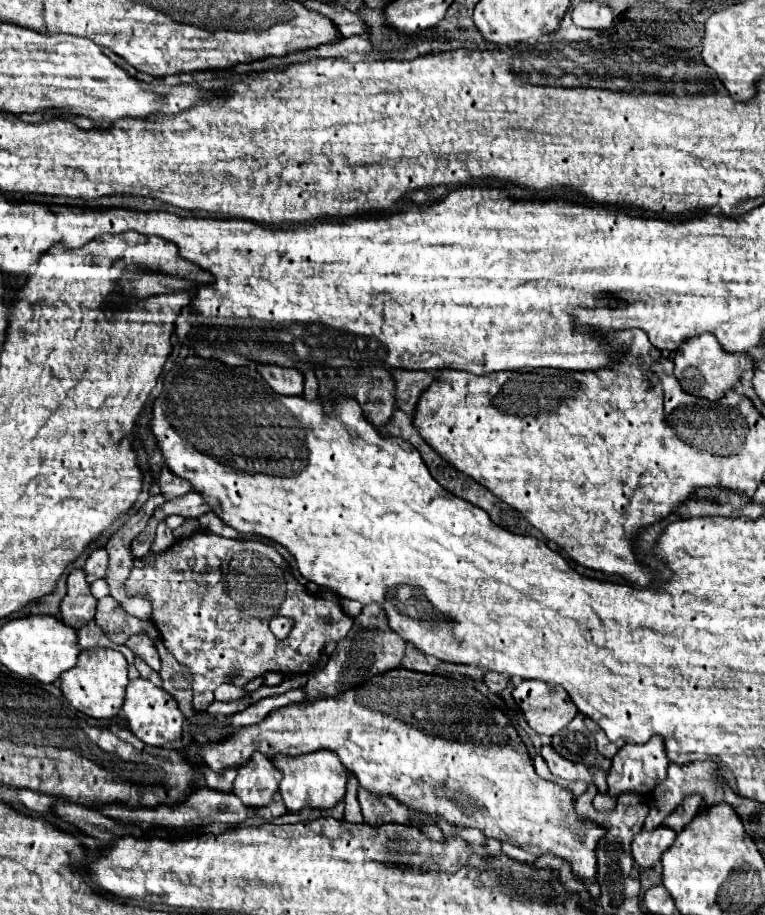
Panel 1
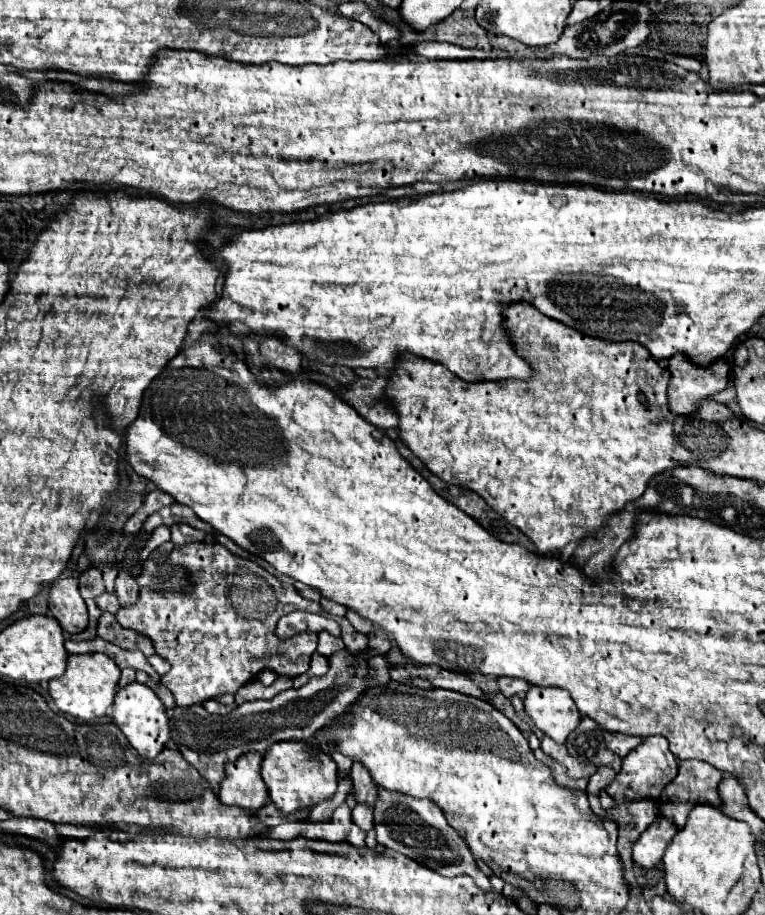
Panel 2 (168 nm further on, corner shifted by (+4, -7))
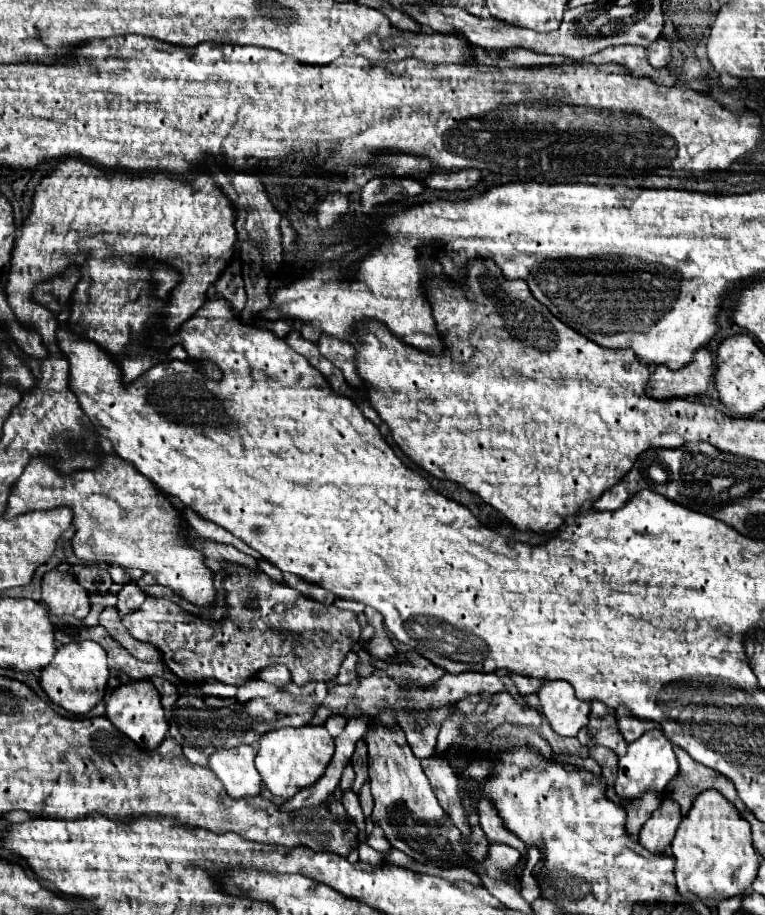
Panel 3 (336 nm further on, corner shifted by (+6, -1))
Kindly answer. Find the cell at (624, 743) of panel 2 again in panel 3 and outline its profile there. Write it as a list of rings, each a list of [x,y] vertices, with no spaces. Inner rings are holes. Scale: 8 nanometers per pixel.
[[[618,711],[618,725],[620,725],[620,731],[622,731],[624,739],[626,739],[628,743],[632,743],[632,741],[636,741],[646,729],[652,729],[656,723],[644,721],[644,719],[636,719],[636,717],[628,715],[628,713],[624,715],[624,713]],[[642,729],[644,729],[644,731],[642,731]]]

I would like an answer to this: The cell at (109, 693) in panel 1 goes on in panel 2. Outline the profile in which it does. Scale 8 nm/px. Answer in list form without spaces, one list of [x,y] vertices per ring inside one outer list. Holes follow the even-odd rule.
[[[88,653],[88,655],[68,655],[68,667],[62,677],[50,681],[50,697],[62,713],[72,715],[80,721],[92,721],[106,715],[112,707],[114,695],[118,691],[120,667],[104,653]]]

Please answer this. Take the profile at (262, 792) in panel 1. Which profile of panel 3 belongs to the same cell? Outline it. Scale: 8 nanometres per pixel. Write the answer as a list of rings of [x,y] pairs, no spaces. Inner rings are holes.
[[[238,745],[232,749],[216,751],[210,757],[208,767],[222,781],[230,797],[234,799],[250,797],[250,795],[258,795],[262,787],[260,775],[254,767],[254,757],[256,757],[254,747]]]

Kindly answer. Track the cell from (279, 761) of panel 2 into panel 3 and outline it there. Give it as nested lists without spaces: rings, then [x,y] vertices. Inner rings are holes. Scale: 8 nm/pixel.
[[[322,725],[286,727],[262,735],[258,743],[256,769],[262,777],[262,783],[272,795],[292,799],[300,789],[316,783],[324,775],[332,755],[334,755],[334,739],[326,731],[326,727]]]

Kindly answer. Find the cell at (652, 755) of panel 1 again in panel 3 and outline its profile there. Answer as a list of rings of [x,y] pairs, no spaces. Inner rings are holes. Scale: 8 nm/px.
[[[650,729],[634,743],[628,745],[628,753],[620,757],[620,771],[616,779],[616,793],[624,799],[638,799],[646,791],[662,791],[678,775],[678,761],[672,751],[672,743],[660,729]]]

